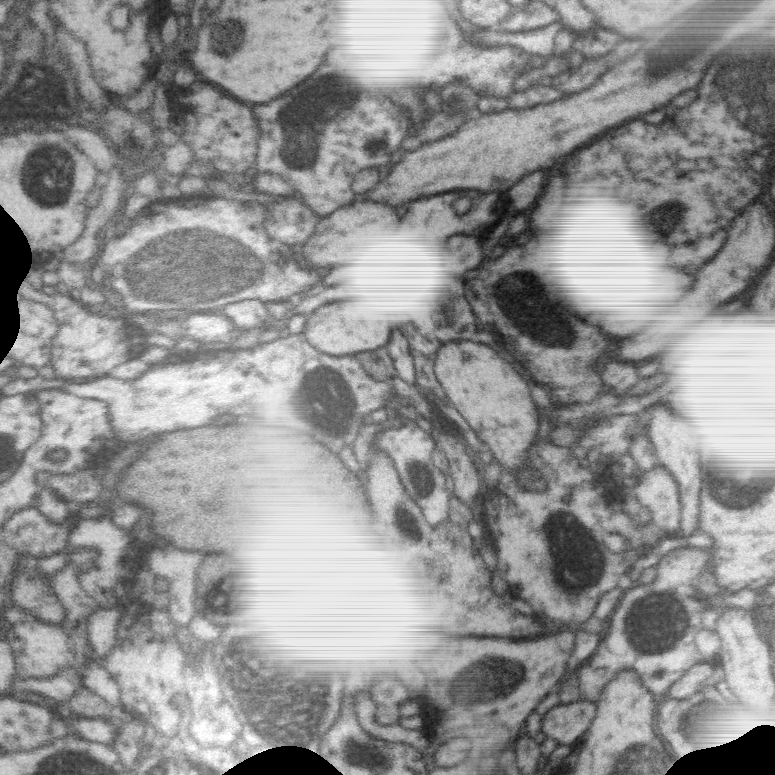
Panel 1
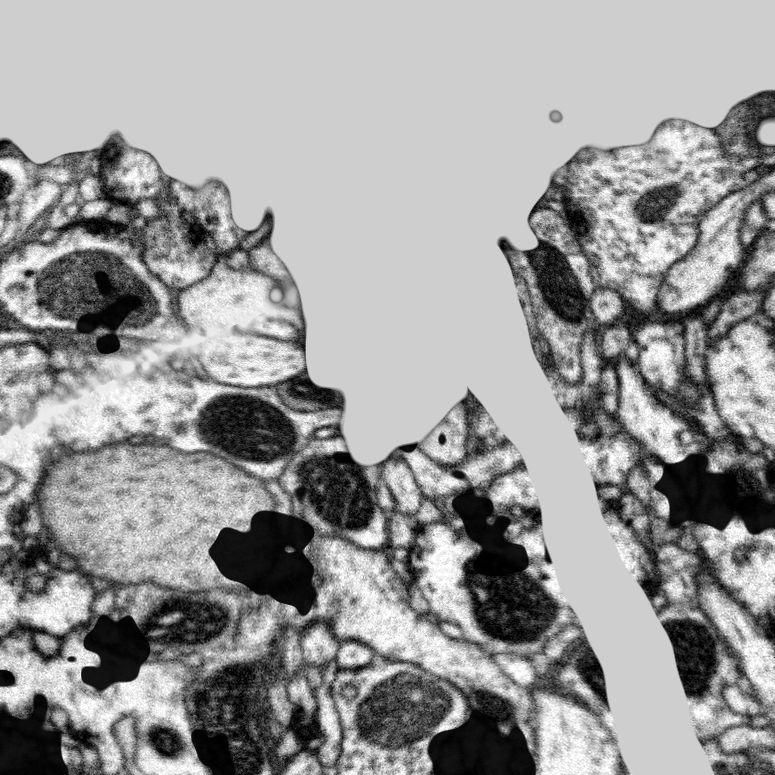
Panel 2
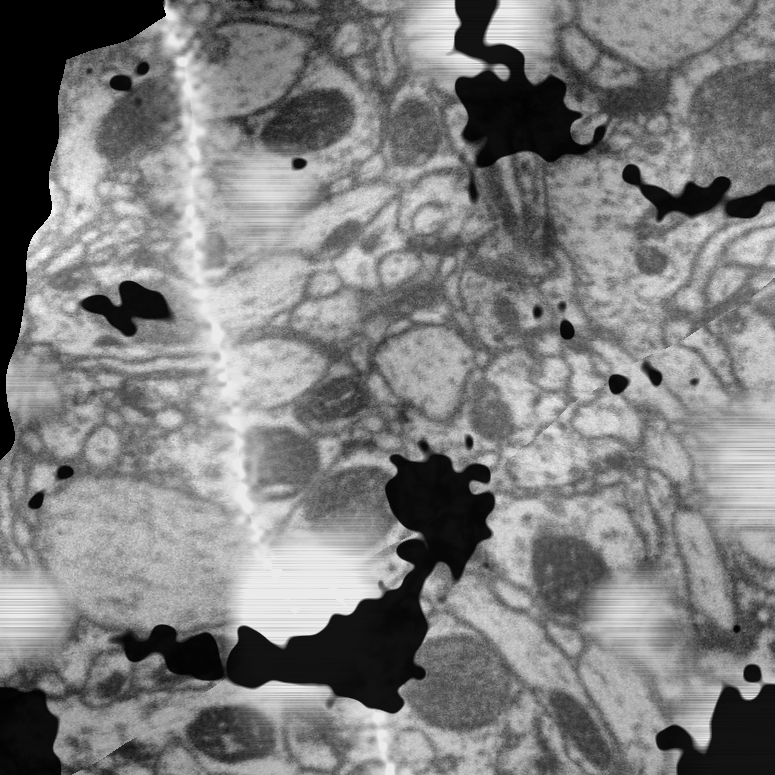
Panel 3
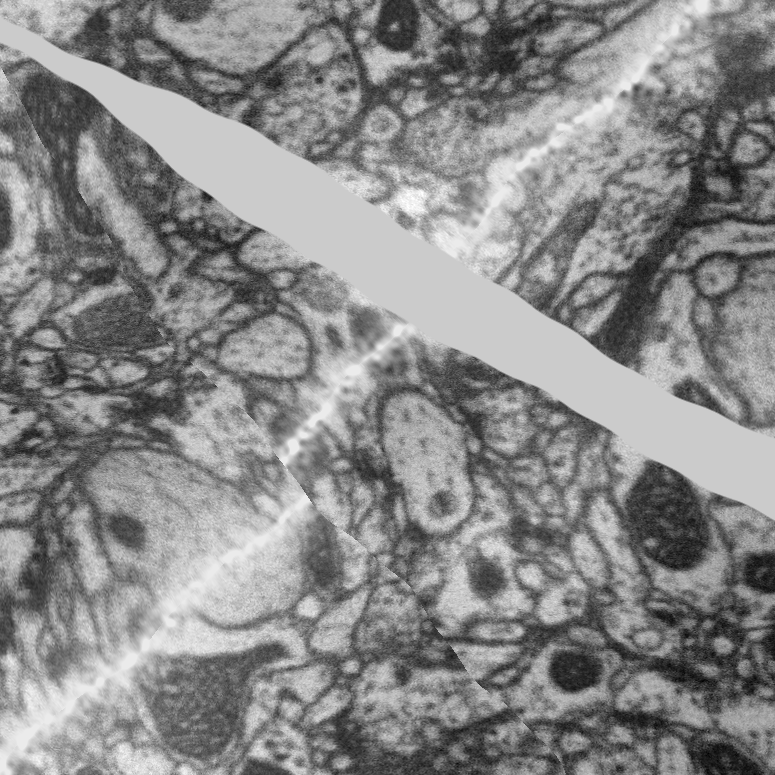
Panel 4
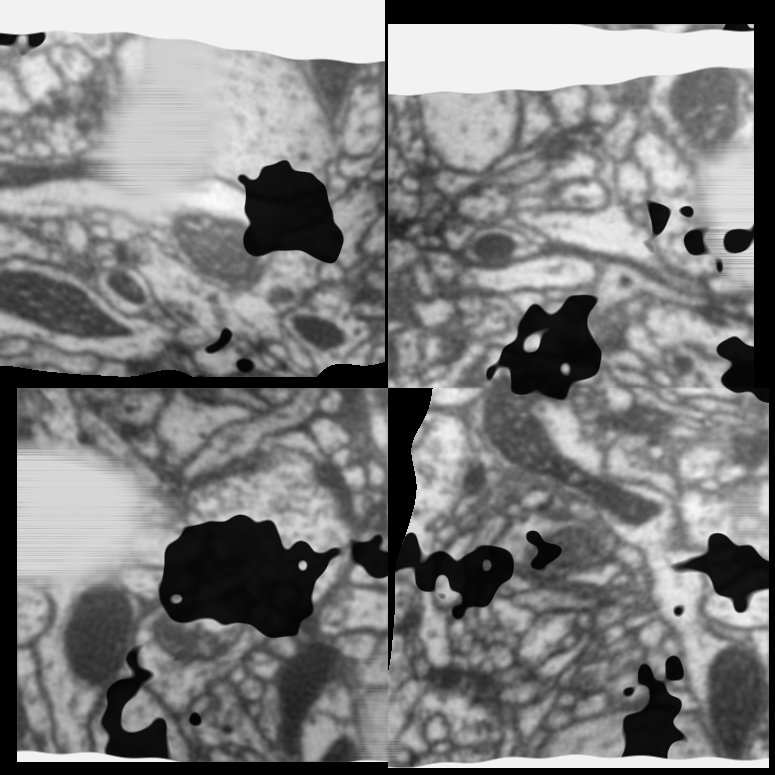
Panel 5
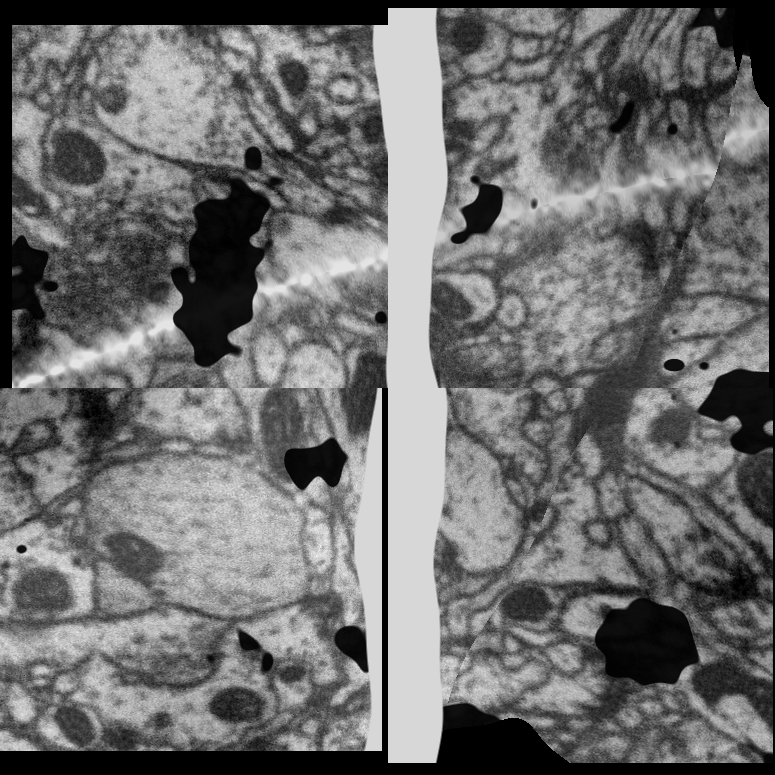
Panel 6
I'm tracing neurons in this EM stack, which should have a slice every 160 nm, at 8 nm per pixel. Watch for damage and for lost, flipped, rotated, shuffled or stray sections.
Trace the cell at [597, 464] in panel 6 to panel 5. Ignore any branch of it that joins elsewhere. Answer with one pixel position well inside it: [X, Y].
[603, 107]

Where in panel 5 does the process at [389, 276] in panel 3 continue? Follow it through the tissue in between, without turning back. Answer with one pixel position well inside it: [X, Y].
[158, 547]

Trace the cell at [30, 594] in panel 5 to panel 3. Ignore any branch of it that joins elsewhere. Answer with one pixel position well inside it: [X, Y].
[271, 373]

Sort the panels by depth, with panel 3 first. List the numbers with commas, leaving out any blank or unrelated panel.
3, 2, 1, 4, 5, 6

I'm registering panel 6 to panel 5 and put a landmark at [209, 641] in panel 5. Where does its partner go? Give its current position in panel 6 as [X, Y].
[502, 384]

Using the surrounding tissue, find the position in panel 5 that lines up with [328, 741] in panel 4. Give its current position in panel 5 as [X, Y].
[360, 291]

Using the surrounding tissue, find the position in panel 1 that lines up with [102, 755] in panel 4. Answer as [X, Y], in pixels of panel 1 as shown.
[175, 735]

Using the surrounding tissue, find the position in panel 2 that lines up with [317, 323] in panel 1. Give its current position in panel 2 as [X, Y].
[228, 355]

